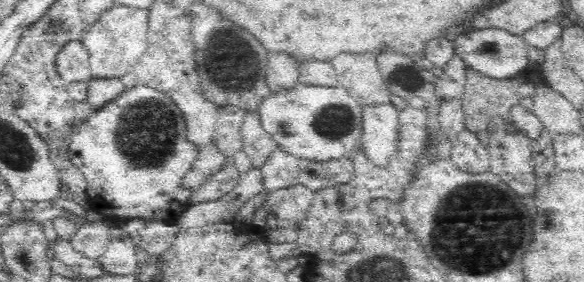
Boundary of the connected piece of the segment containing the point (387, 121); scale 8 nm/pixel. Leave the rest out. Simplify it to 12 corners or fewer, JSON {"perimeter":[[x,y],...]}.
{"perimeter":[[364,108],[361,146],[376,164],[395,153],[400,112]]}

